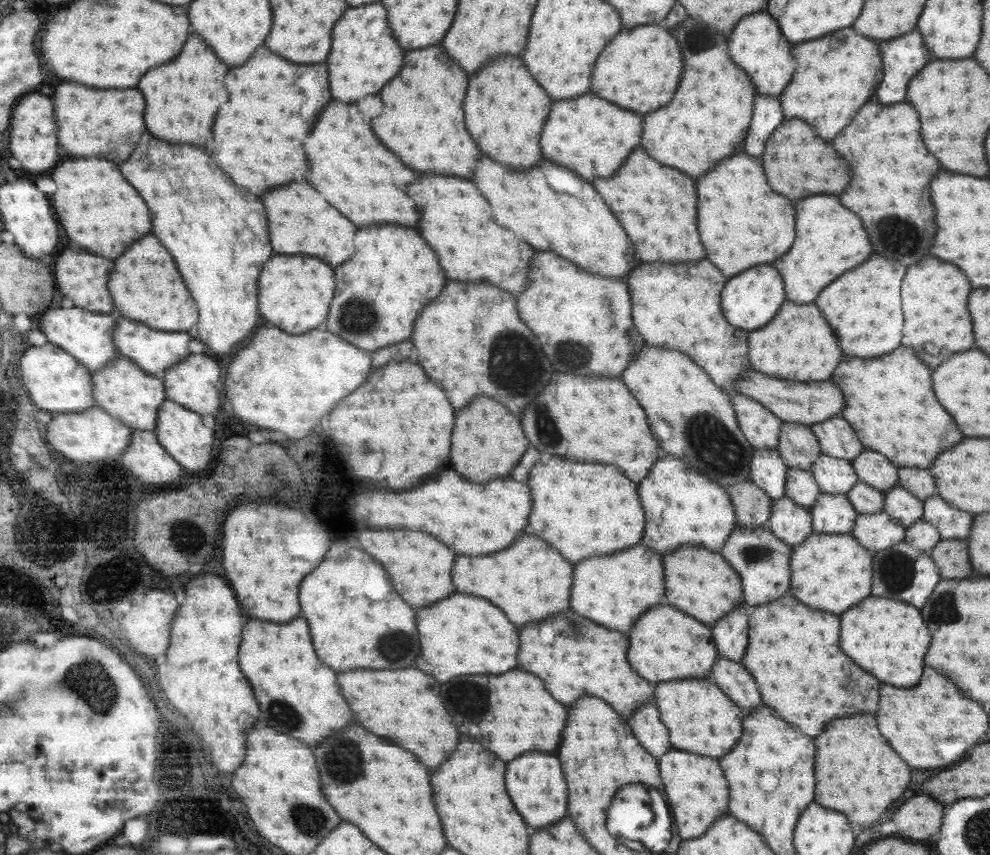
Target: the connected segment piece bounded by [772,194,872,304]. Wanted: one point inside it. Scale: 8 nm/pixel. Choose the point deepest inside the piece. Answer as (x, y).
(831, 239)

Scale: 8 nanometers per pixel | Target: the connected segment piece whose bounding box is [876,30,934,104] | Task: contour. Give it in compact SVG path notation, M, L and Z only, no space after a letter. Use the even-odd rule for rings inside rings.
M914 30L902 38L882 42L882 54L886 54L886 82L878 86L876 98L882 104L904 102L910 78L918 70L922 70L934 56L924 46L920 32Z

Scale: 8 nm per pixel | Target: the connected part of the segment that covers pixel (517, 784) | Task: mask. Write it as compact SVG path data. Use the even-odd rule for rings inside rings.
M530 752L522 754L508 766L510 770L506 770L506 786L510 786L510 798L518 802L518 810L522 812L522 818L530 822L530 826L544 828L568 816L566 814L569 805L569 800L566 798L568 790L566 790L564 772L560 768L560 760L556 756L544 752Z

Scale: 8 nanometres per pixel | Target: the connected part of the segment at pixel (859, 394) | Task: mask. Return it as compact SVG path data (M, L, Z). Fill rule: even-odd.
M902 346L902 350L890 352L882 358L862 360L862 358L846 356L846 362L838 366L838 374L834 374L834 378L830 380L838 382L838 386L846 390L846 406L840 416L852 424L865 449L883 454L897 467L929 469L933 464L932 460L938 454L942 454L946 448L958 444L964 438L958 426L954 424L954 420L950 418L950 414L934 398L930 376L932 376L930 368L910 348Z

